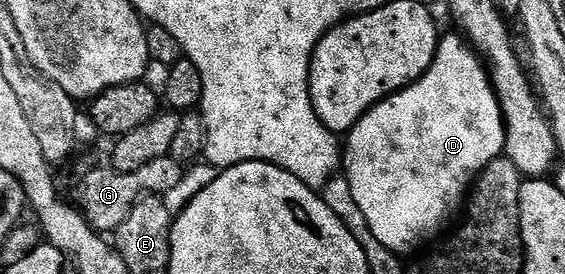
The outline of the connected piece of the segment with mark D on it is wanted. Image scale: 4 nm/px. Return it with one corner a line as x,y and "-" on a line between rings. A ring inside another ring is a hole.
453,32
439,39
436,47
436,55
430,64
428,71
420,77
419,80
410,86
405,86
403,90
382,102
377,102
372,109
356,121
355,126
348,131
346,135
348,147
342,150
342,170
348,179
351,190
354,192
354,201
358,203
358,209
361,210
362,216
366,216
366,224
370,224
370,232
382,244
386,244
388,250
401,256
407,256
415,246
420,246
423,242
428,242
440,230
440,225
447,218
452,218
456,213
461,213
462,207
466,202
466,195
473,185
474,176
479,175
480,171
490,164
490,160
501,157
504,154
504,117
500,111
500,105
496,99
496,93
492,87
492,79
489,75
487,65
479,54
473,50
471,43
467,38
459,33

